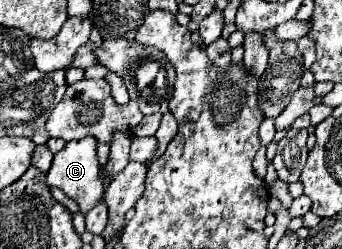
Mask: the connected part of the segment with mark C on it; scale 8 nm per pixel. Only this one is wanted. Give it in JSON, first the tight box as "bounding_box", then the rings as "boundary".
{"bounding_box":[47,137,105,213],"boundary":[[[85,137],[79,141],[69,141],[53,159],[53,165],[47,173],[47,185],[61,189],[67,197],[71,197],[77,205],[79,211],[85,213],[91,207],[103,203],[105,197],[105,185],[101,179],[101,165],[97,163],[97,153],[95,153],[97,141],[95,137]]]}

